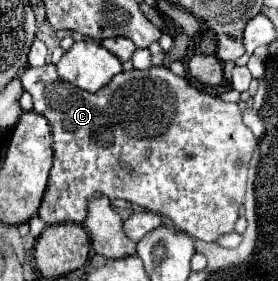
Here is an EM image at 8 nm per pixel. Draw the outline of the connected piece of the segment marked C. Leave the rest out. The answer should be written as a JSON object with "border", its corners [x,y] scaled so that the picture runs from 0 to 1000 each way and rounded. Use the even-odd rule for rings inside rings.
{"border":[[[187,228],[94,242],[72,263],[72,285],[86,320],[122,349],[122,399],[173,427],[194,484],[194,584],[137,747],[158,797],[295,797],[309,769],[309,712],[338,683],[367,683],[396,712],[460,712],[489,733],[568,754],[619,783],[640,819],[734,861],[777,861],[791,840],[842,819],[863,740],[878,733],[892,584],[928,520],[928,498],[871,434],[856,370],[719,327],[683,306],[669,278],[619,263],[597,235],[432,256],[388,292],[388,306],[338,335],[230,292]]]}

